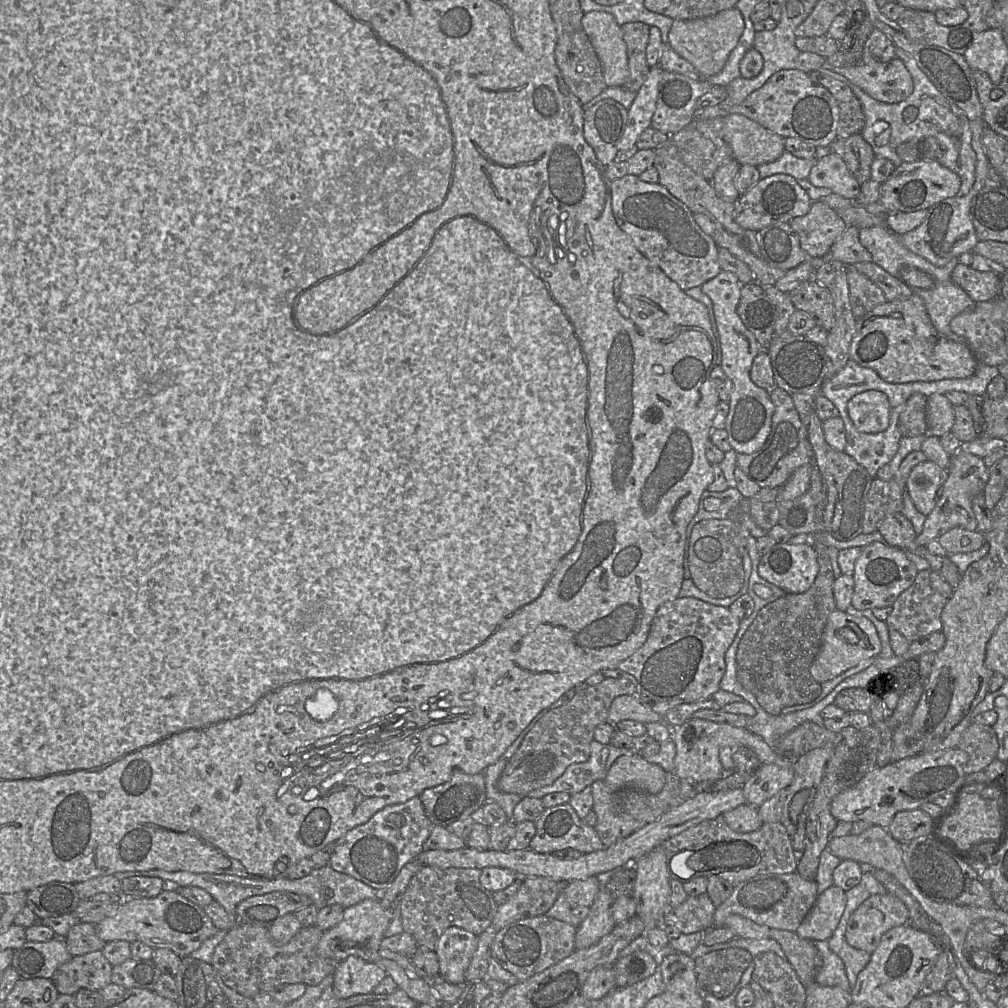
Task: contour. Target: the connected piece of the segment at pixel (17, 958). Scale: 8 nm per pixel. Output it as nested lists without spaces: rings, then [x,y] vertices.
[[[54,937],[45,942],[27,941],[21,948],[14,950],[11,966],[17,971],[22,979],[47,978],[52,979],[56,970],[73,956],[67,950],[63,938]]]

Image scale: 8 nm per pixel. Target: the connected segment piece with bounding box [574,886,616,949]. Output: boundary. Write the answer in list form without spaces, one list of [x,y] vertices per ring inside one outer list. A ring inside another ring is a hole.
[[[602,886],[589,907],[589,914],[578,926],[575,949],[590,947],[613,930],[616,925],[610,913],[613,902],[611,894]]]

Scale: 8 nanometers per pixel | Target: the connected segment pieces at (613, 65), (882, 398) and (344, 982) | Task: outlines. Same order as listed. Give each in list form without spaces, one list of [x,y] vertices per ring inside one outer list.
[[[602,11],[584,13],[581,22],[601,62],[606,85],[623,86],[629,78],[629,68],[621,26],[612,14]]]
[[[868,390],[856,394],[848,402],[848,414],[860,432],[881,433],[890,423],[892,408],[888,397],[881,391]]]
[[[352,955],[338,964],[333,975],[333,993],[345,999],[372,993],[387,973],[378,964]]]

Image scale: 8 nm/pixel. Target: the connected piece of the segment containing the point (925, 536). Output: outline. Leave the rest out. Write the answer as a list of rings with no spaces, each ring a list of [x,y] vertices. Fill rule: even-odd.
[[[960,449],[951,457],[950,467],[946,471],[946,479],[941,495],[933,511],[927,516],[922,532],[916,536],[916,543],[926,547],[931,541],[940,538],[954,528],[977,531],[977,521],[972,509],[972,500],[983,494],[989,480],[989,468],[983,458]]]

